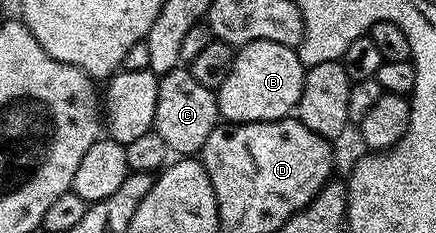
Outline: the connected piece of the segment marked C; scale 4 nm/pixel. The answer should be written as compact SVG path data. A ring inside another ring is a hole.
M176 66L172 71L159 76L157 113L154 130L162 137L167 150L180 157L192 157L203 152L206 137L221 122L216 92L198 85L191 70Z

